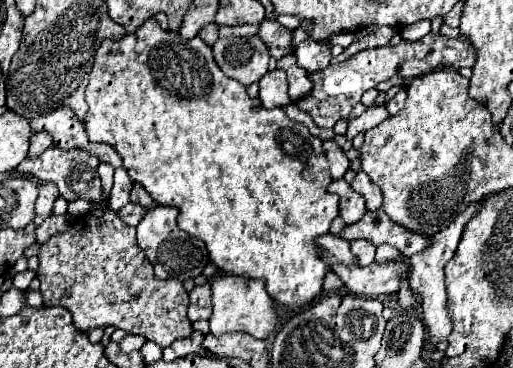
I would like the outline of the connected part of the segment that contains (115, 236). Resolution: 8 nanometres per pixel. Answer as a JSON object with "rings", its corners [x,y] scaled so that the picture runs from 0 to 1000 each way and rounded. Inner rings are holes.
{"rings":[[[207,571],[195,592],[179,592],[175,582],[152,587],[140,603],[133,630],[101,641],[90,663],[78,668],[74,685],[78,728],[70,739],[78,761],[78,799],[86,810],[86,832],[125,832],[136,842],[144,886],[160,902],[179,891],[222,886],[250,908],[273,908],[308,940],[324,946],[339,924],[363,918],[374,908],[374,880],[363,864],[366,793],[359,788],[351,761],[312,761],[296,739],[296,717],[281,696],[277,674],[265,663],[265,620],[242,609],[226,576]]]}

